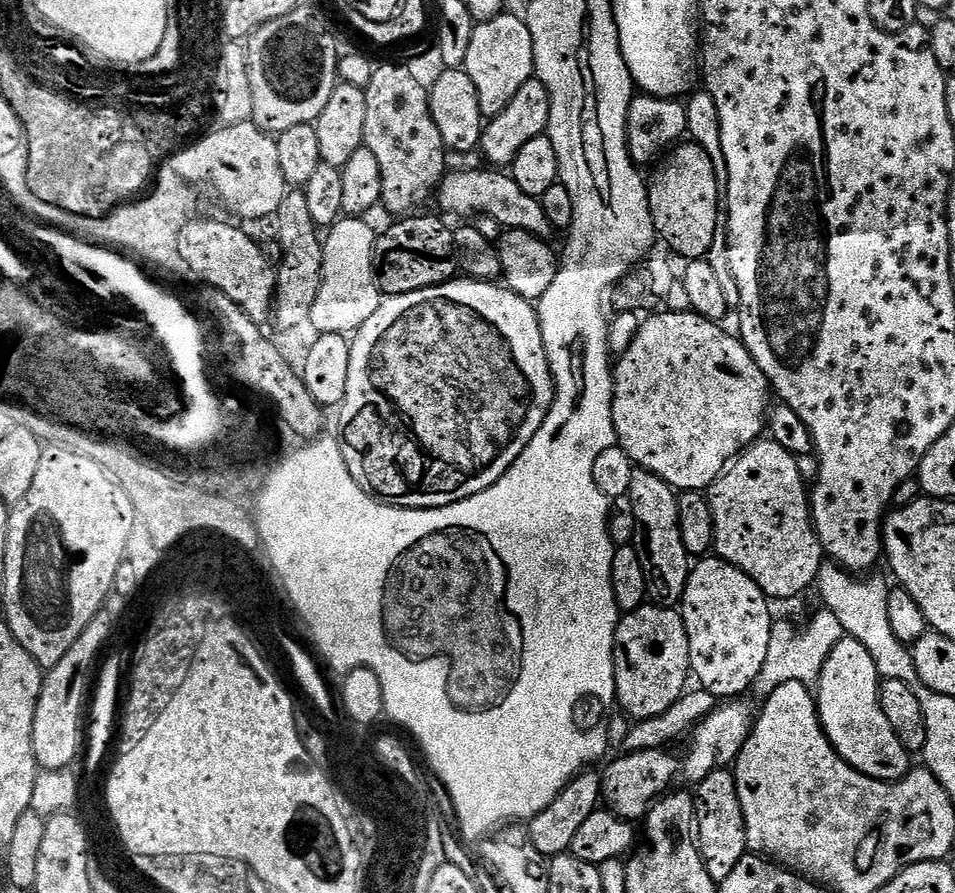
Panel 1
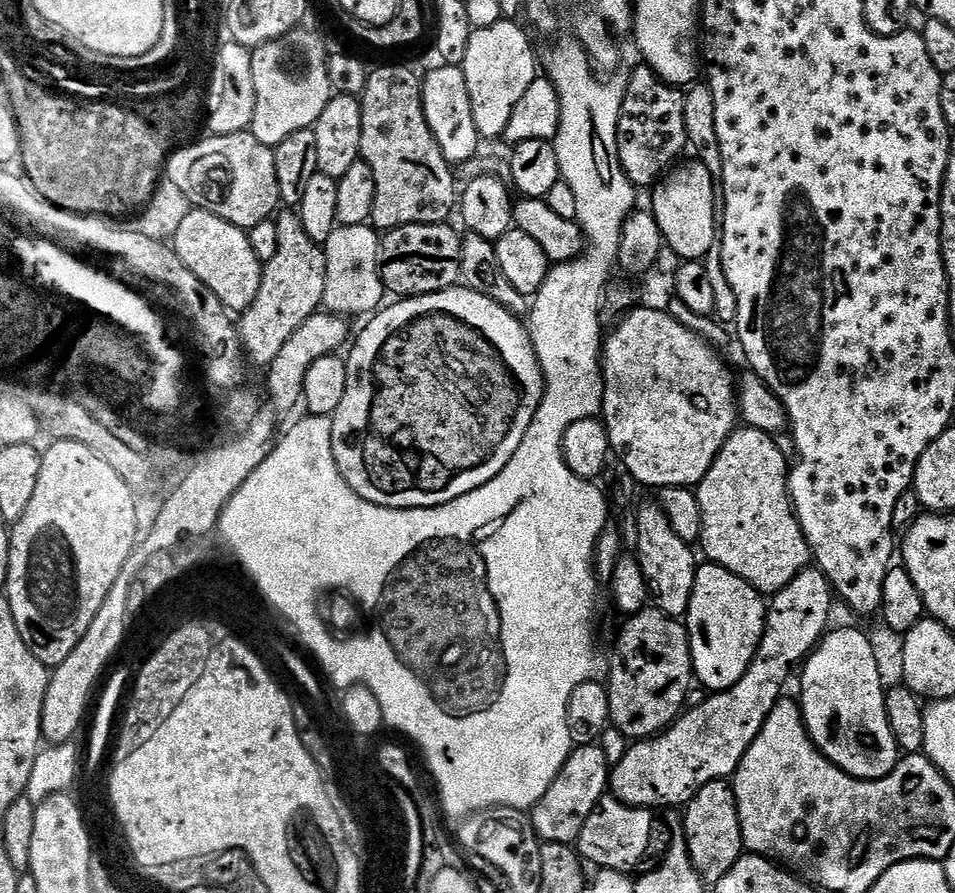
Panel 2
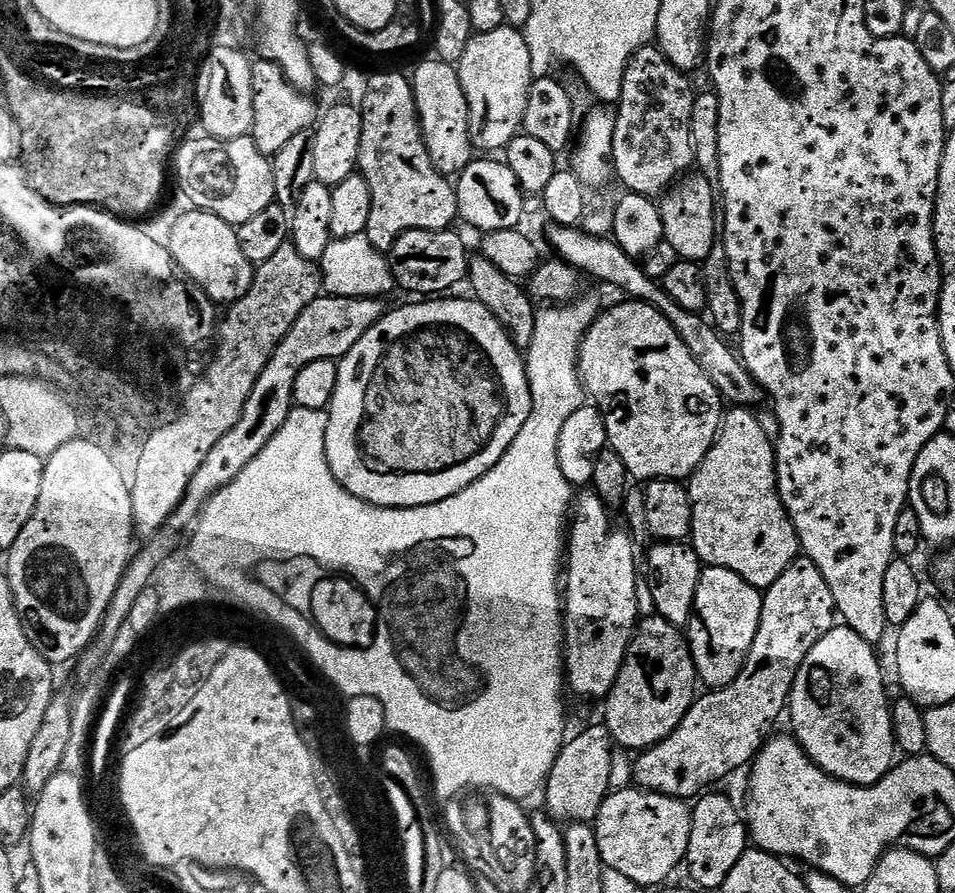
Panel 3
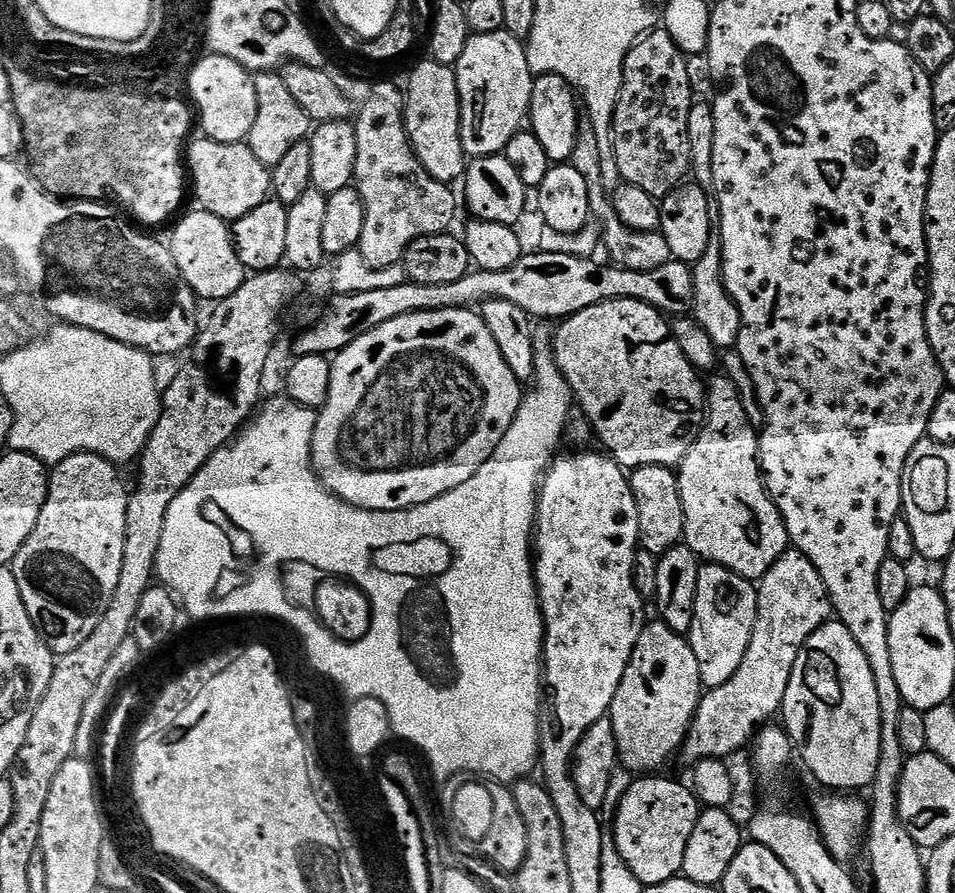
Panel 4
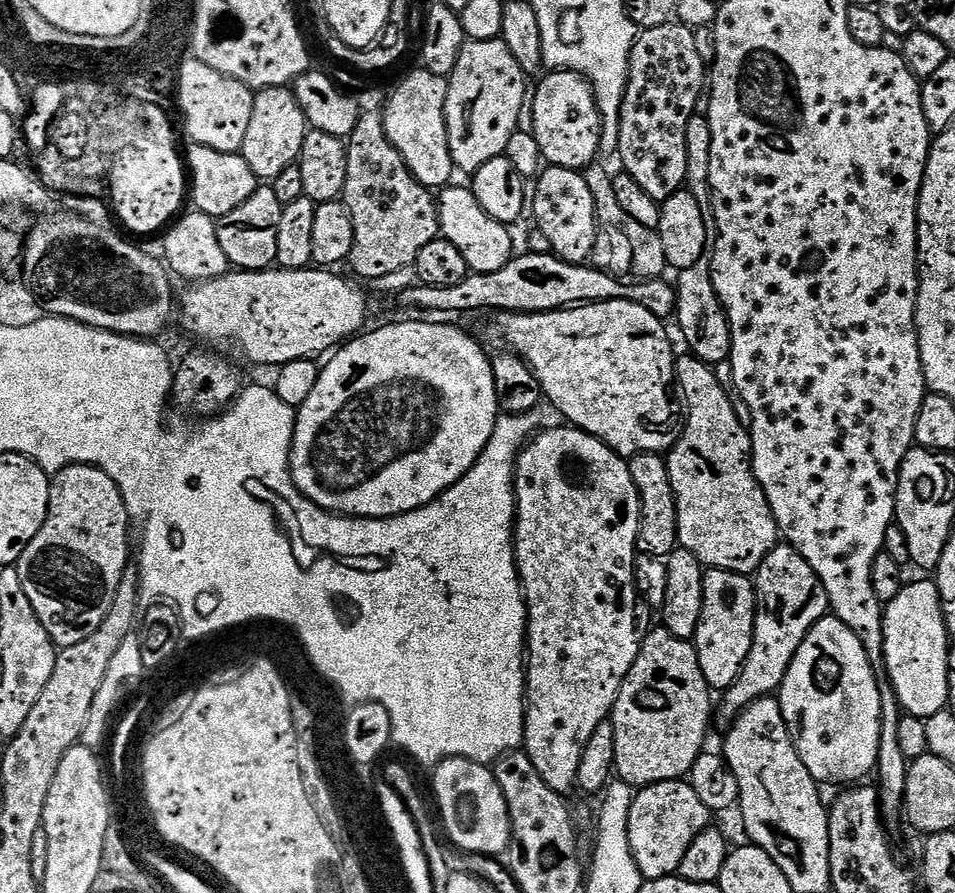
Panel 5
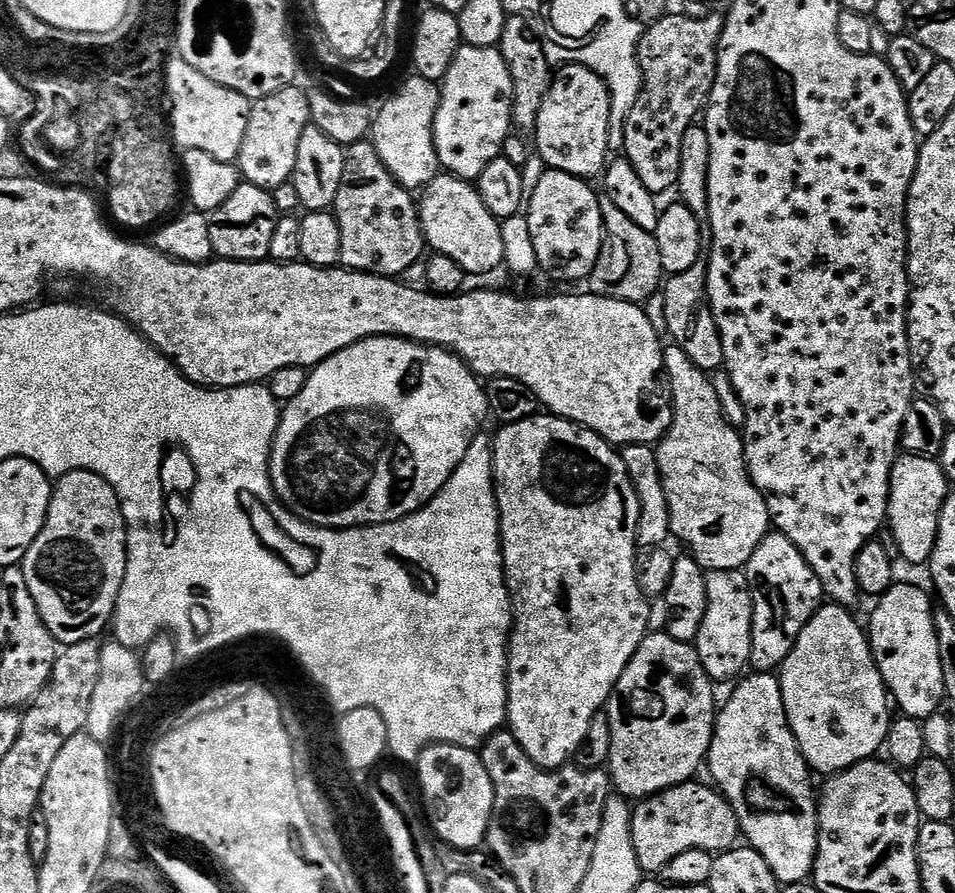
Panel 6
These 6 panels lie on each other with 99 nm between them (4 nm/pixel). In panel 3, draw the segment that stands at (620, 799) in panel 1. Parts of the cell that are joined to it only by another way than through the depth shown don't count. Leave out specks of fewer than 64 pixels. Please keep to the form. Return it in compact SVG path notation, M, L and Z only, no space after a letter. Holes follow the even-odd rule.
M799 556L793 564L786 566L786 574L782 574L782 578L774 582L774 586L766 589L763 598L758 634L754 638L754 646L750 646L750 654L738 678L734 678L734 682L730 682L730 686L725 688L705 691L693 703L686 718L682 718L682 722L667 738L652 748L643 749L635 757L632 770L635 787L645 788L648 792L661 792L688 802L699 797L705 790L716 786L719 780L726 779L731 772L736 772L739 768L747 769L756 759L756 755L766 743L766 737L769 735L768 727L783 712L785 715L789 707L792 687L806 654L810 654L818 638L825 636L838 624L834 594L830 594L826 578L822 578L818 566L814 566L814 562L808 557Z

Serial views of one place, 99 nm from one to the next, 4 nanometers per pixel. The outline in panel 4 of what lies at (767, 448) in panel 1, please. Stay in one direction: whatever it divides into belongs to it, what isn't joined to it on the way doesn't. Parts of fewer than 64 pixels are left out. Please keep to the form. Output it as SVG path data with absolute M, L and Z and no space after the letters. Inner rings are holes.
M713 375L706 384L706 415L694 446L678 465L678 479L682 494L682 510L686 514L683 543L701 561L721 564L738 574L743 580L759 582L790 548L788 531L778 506L770 498L760 471L760 438L757 429L752 429L748 412L740 401L740 392L732 380Z

